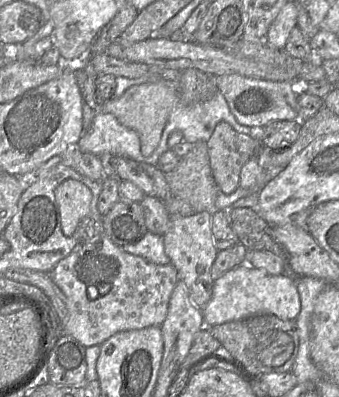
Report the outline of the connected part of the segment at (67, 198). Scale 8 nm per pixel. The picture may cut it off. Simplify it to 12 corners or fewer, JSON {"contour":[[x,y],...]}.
{"contour":[[65,180],[55,190],[63,234],[89,212],[92,194]]}

